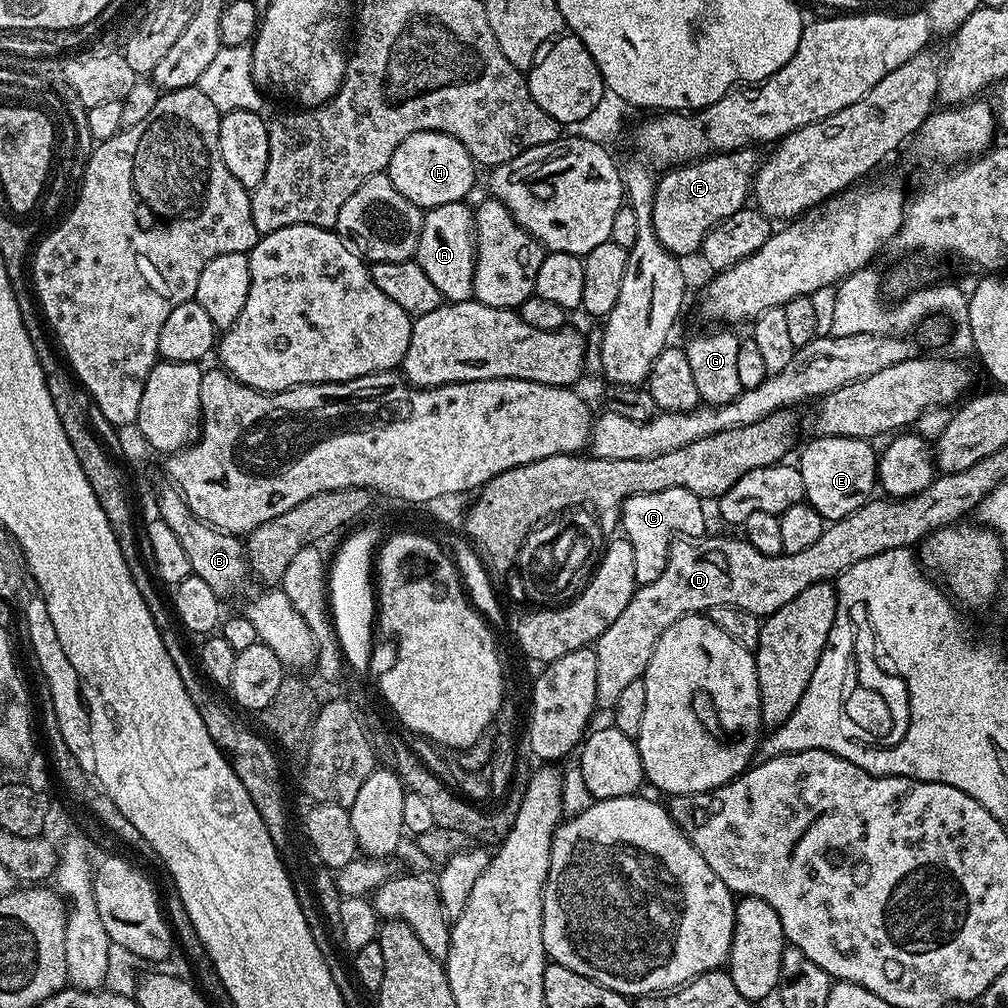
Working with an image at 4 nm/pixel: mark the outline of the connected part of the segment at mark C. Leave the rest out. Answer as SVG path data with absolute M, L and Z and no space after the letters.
M681 488L658 490L658 494L638 494L624 500L620 507L619 527L622 536L633 547L637 585L662 578L662 570L666 570L668 555L677 538L700 538L705 535L704 504L701 497Z

